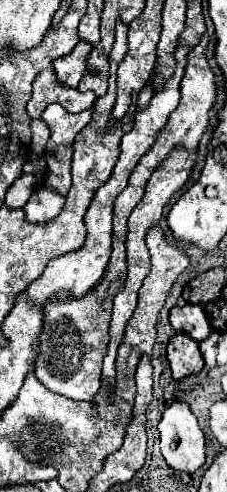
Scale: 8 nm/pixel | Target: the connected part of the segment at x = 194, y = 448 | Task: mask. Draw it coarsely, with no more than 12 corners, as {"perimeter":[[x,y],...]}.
{"perimeter":[[173,402],[157,424],[173,470],[205,462],[205,438],[187,402]]}

